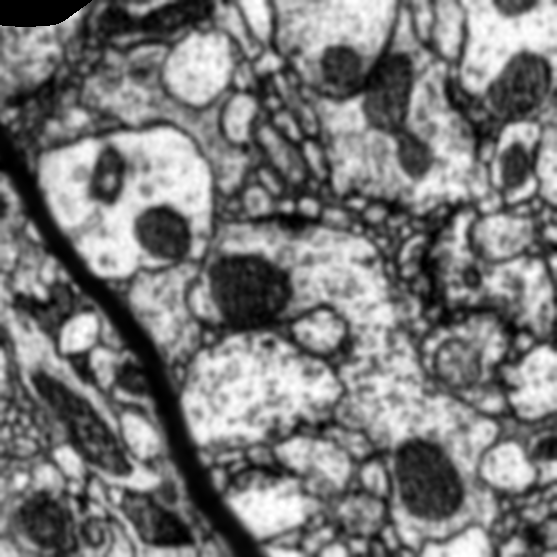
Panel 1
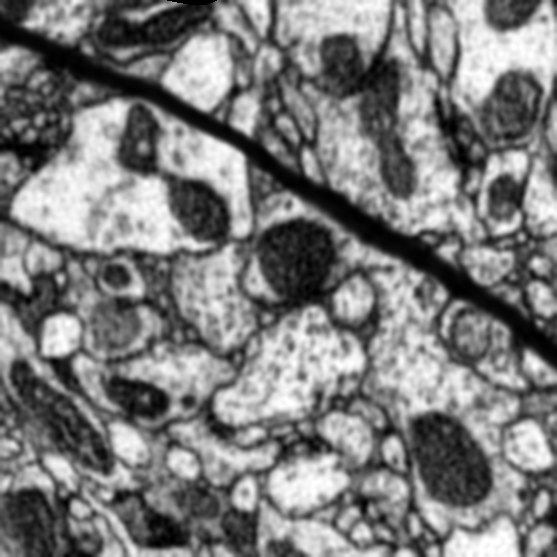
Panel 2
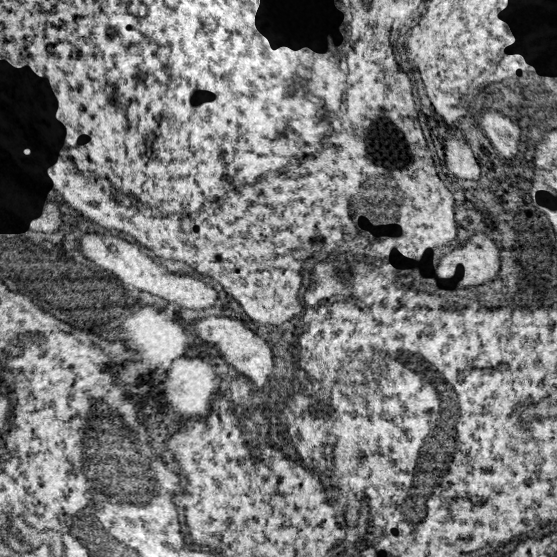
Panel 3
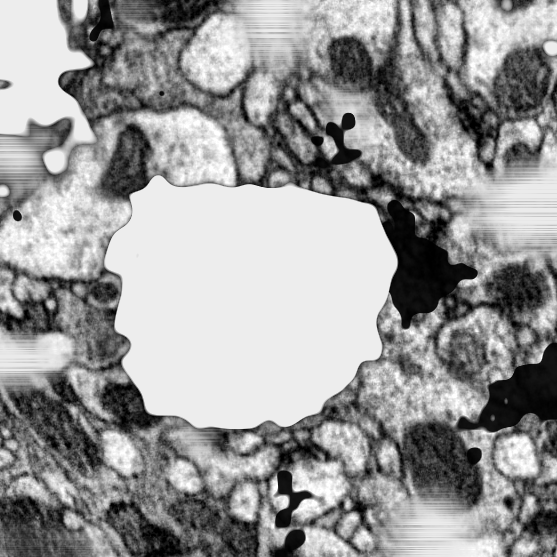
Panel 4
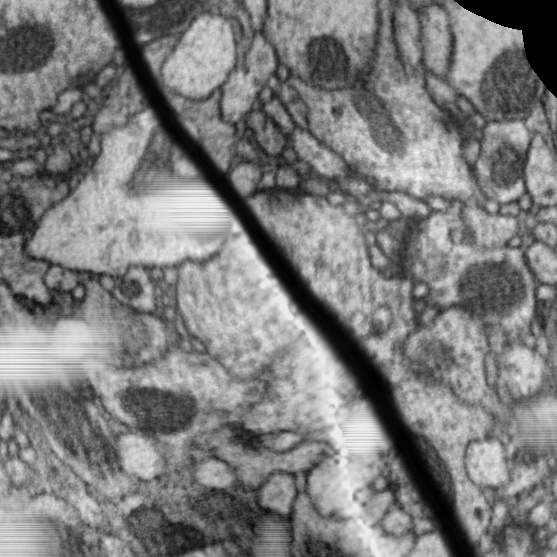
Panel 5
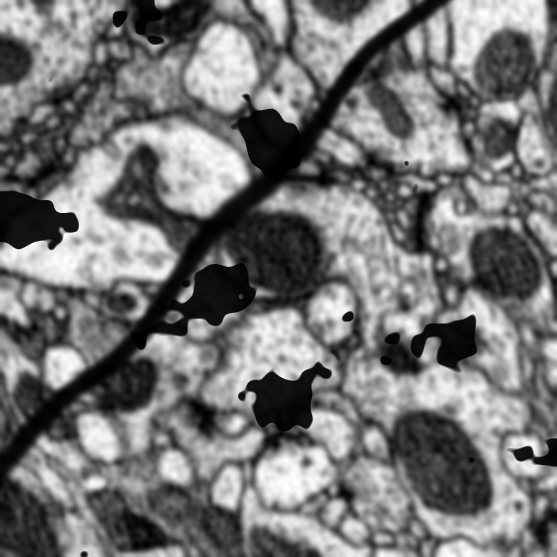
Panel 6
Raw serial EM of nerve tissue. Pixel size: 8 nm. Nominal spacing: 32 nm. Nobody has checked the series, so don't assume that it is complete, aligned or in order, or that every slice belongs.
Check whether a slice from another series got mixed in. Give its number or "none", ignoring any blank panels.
3

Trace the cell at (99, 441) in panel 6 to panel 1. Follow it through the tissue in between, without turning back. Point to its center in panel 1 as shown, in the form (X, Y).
(141, 437)

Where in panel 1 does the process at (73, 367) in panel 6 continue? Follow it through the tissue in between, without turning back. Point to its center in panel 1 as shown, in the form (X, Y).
(78, 335)

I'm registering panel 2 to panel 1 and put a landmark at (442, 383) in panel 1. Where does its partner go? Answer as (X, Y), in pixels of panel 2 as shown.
(456, 356)

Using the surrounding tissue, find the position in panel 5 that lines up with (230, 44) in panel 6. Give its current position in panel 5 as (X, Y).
(214, 34)

